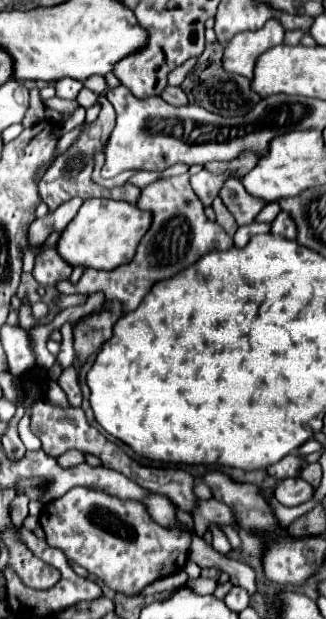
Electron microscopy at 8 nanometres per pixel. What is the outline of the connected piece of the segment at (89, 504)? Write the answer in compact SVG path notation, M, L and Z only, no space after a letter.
M72 487L62 499L42 505L40 525L50 547L62 549L68 559L124 595L136 595L148 583L180 571L190 547L186 531L160 527L146 515L142 503L122 501L86 487Z

